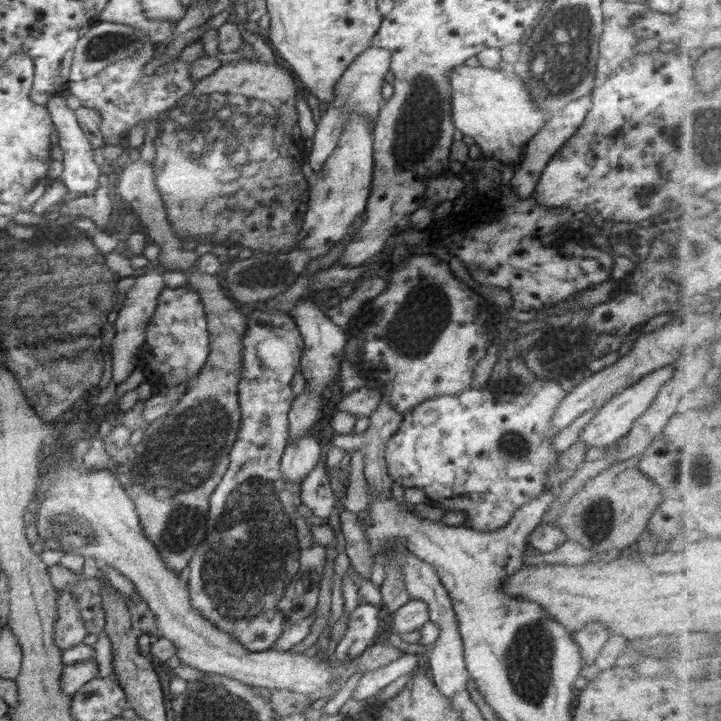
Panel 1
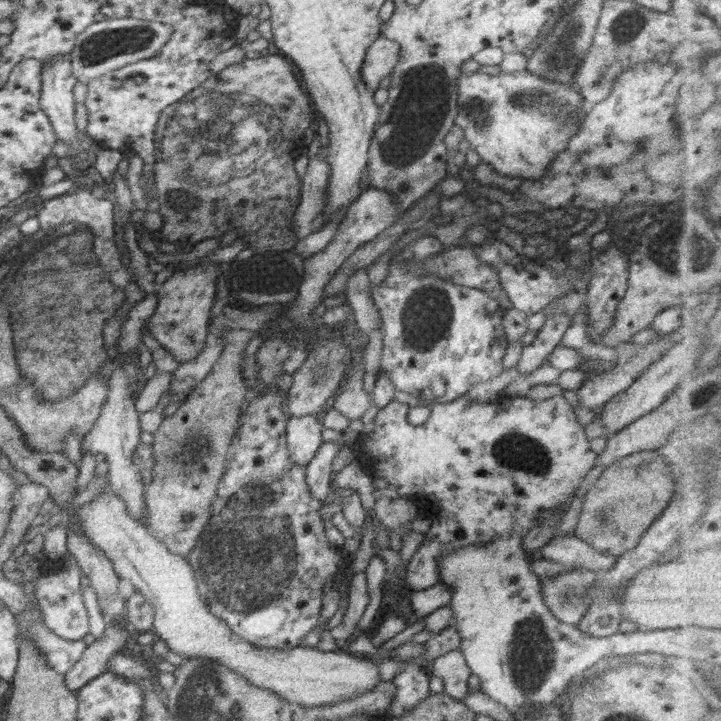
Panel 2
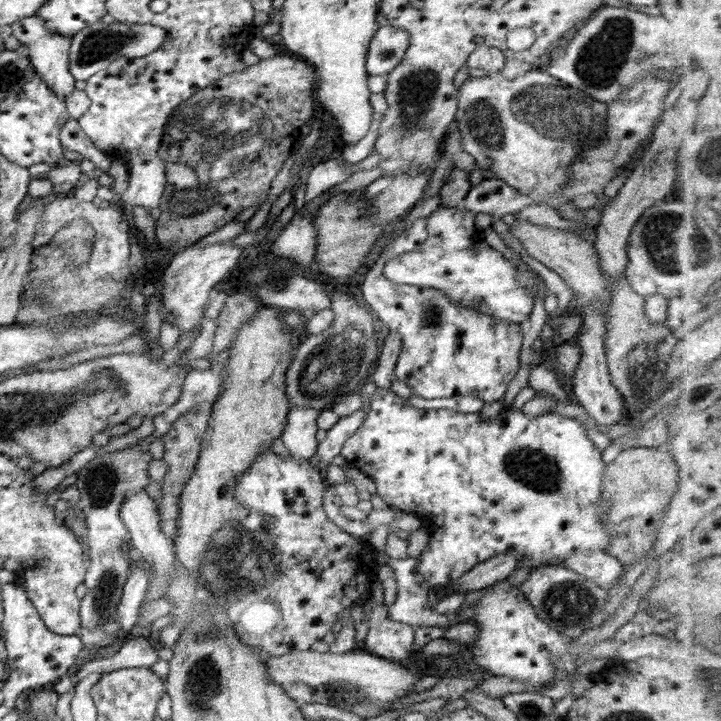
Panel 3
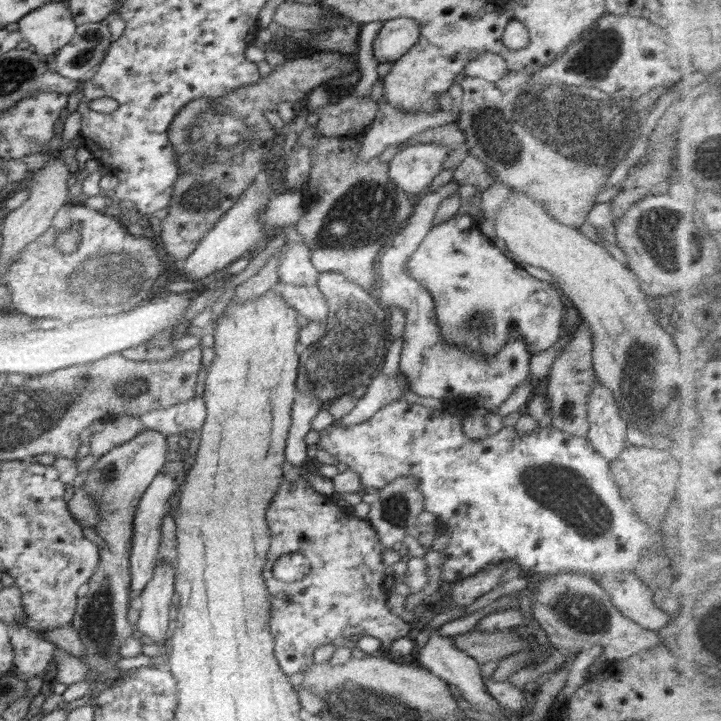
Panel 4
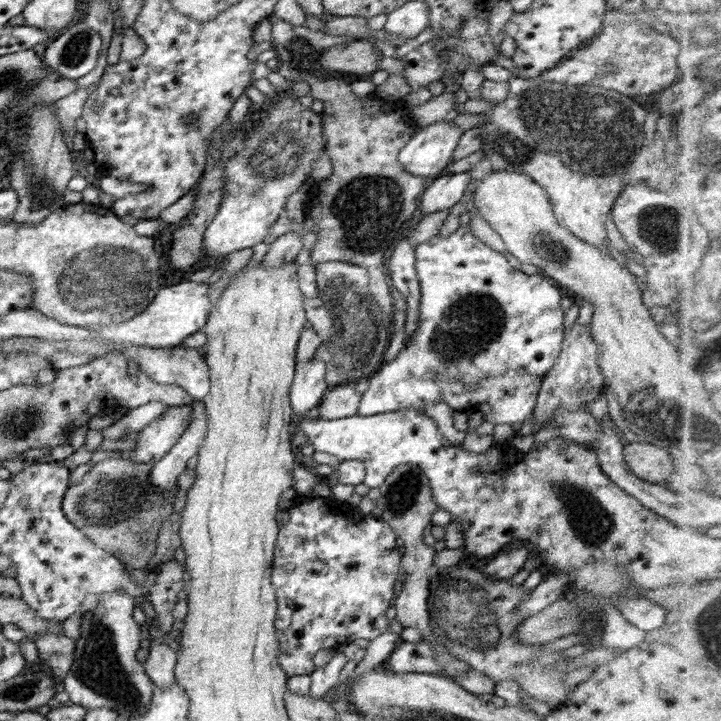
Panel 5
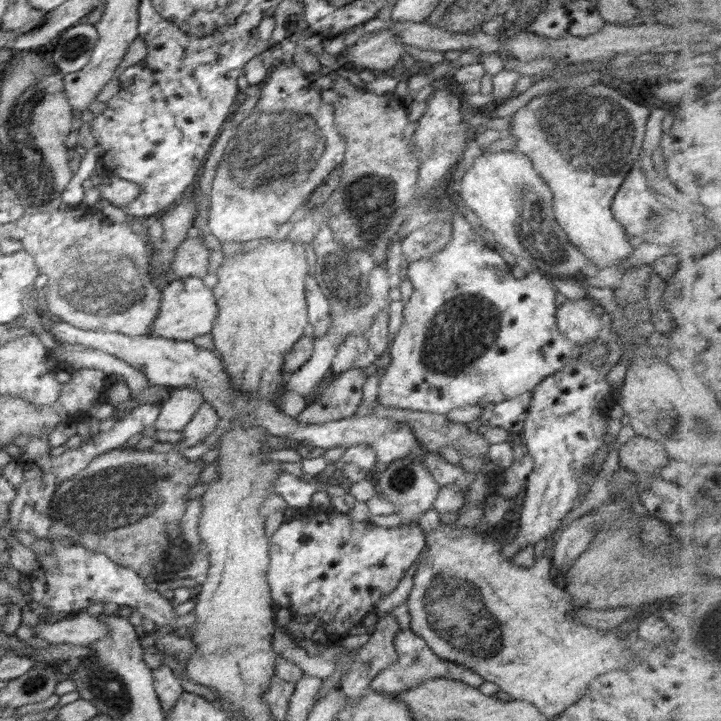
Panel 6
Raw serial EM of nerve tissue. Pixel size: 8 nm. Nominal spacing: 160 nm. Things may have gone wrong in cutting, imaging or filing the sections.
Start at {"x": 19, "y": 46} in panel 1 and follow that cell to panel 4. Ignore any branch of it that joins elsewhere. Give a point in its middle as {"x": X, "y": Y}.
{"x": 93, "y": 4}

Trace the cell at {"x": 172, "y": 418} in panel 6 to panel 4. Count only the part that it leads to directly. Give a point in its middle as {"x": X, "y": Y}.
{"x": 117, "y": 480}

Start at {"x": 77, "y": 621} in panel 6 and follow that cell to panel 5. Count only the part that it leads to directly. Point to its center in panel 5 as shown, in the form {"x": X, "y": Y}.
{"x": 8, "y": 611}

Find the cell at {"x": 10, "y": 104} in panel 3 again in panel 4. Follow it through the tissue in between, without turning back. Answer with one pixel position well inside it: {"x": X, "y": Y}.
{"x": 25, "y": 130}

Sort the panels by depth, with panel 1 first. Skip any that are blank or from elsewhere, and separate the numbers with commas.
1, 2, 3, 4, 5, 6

